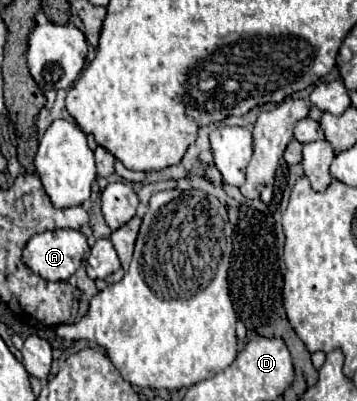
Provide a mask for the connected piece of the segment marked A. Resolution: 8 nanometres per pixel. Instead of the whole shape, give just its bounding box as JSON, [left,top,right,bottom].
[23,229,87,281]

